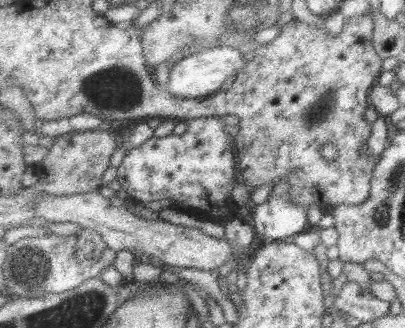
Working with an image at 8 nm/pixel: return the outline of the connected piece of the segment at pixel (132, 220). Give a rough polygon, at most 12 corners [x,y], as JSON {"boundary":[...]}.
{"boundary":[[98,191],[35,195],[48,223],[74,222],[113,250],[217,270],[236,252],[226,236],[143,219]]}

